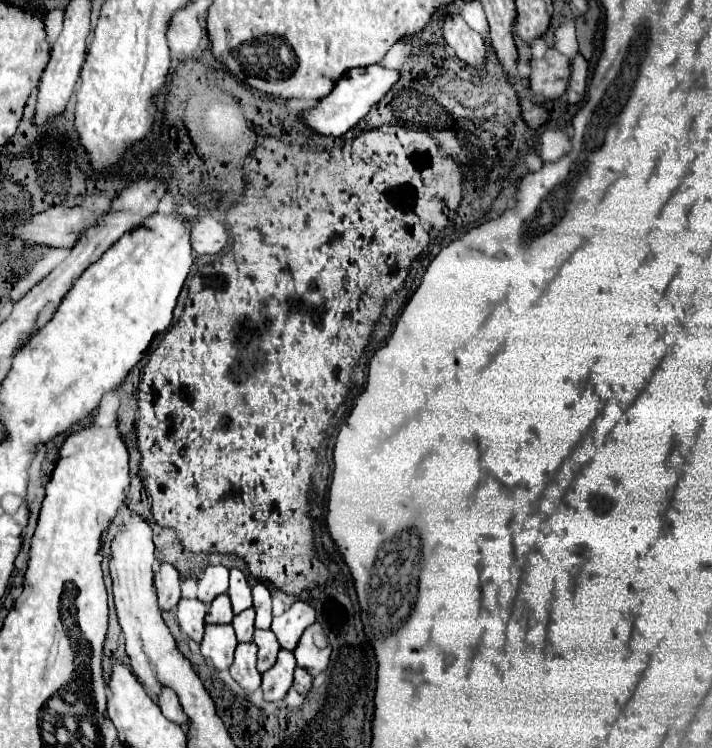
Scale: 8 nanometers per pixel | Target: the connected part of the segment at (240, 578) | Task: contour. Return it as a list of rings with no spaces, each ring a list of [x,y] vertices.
[[[231,569],[231,581],[229,581],[229,591],[227,595],[231,597],[233,603],[233,613],[239,615],[241,611],[249,609],[253,605],[251,597],[251,587],[247,583],[247,577],[243,575],[241,569]]]

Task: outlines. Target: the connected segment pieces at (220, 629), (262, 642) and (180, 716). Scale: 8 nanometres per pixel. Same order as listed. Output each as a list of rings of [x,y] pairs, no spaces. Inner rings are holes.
[[[205,625],[205,637],[201,641],[201,655],[209,657],[219,671],[227,671],[235,653],[233,625]]]
[[[255,629],[255,637],[253,641],[257,643],[259,647],[259,663],[257,663],[257,669],[261,673],[265,673],[267,669],[271,669],[277,661],[277,653],[281,649],[277,637],[273,631],[261,631],[261,629]]]
[[[163,687],[161,693],[159,693],[159,697],[157,697],[157,705],[161,707],[163,715],[165,715],[169,721],[173,721],[175,725],[179,725],[181,729],[187,731],[187,727],[189,727],[189,717],[183,713],[181,703],[179,703],[175,691]]]

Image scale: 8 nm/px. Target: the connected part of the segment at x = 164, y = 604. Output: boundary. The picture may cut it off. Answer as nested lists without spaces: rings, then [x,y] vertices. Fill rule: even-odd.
[[[159,563],[157,565],[155,589],[157,589],[159,607],[163,611],[177,607],[177,601],[181,599],[181,579],[179,579],[179,571],[171,563]]]

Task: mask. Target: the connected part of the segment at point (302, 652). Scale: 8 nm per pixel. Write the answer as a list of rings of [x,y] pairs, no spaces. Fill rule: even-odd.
[[[313,623],[301,637],[297,649],[293,651],[297,665],[307,669],[311,677],[323,673],[329,665],[331,657],[331,643],[319,623]]]

